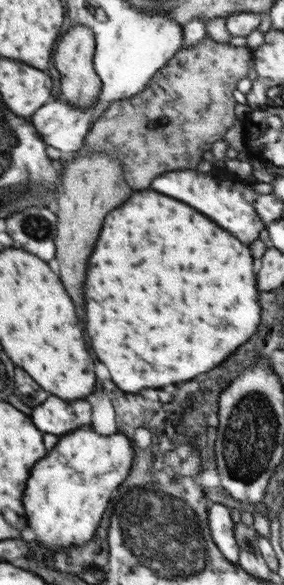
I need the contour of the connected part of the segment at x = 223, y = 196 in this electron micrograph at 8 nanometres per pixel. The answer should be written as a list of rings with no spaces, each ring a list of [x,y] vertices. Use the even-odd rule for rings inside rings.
[[[207,170],[202,171],[169,171],[159,177],[155,177],[149,185],[153,191],[161,191],[163,195],[169,195],[173,199],[181,199],[183,203],[189,203],[189,207],[197,207],[203,215],[209,215],[213,223],[221,223],[225,231],[233,231],[241,243],[250,246],[252,241],[258,238],[259,231],[265,228],[263,220],[257,215],[254,201],[258,197],[251,184],[233,179],[217,179]]]

